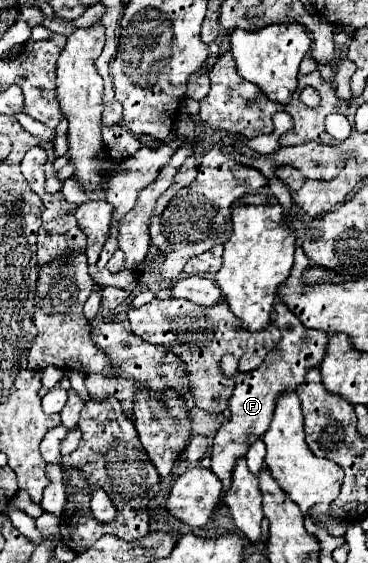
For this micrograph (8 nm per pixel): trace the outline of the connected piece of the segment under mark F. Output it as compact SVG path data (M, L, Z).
M277 300L275 304L275 326L281 330L281 340L277 346L267 354L263 364L253 372L241 372L237 376L237 386L233 390L233 396L229 400L231 418L227 424L223 424L213 440L211 448L211 470L217 474L217 478L223 482L223 490L231 484L231 472L235 466L235 460L245 456L249 444L255 440L251 436L263 436L269 428L269 422L273 418L273 410L277 404L277 398L285 392L293 392L305 378L307 370L313 366L319 366L327 352L329 334L323 334L323 330L307 330L291 310L287 310L287 304Z

